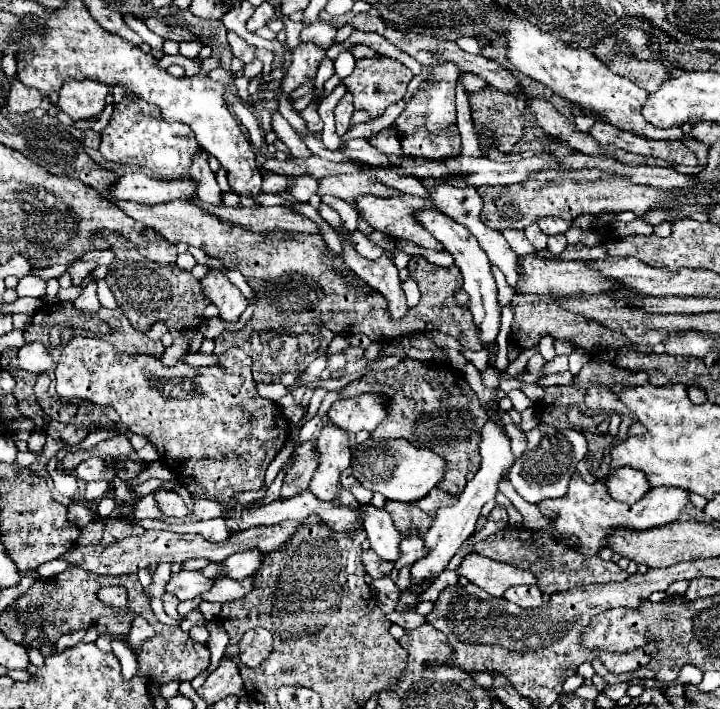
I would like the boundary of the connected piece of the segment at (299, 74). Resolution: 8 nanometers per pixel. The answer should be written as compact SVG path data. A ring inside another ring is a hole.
M302 43L302 45L294 47L292 53L294 53L292 65L290 65L290 69L288 69L288 73L286 73L286 77L282 79L282 85L280 85L282 91L284 91L284 95L286 95L286 99L290 103L294 103L290 99L290 93L294 89L298 89L300 85L304 85L306 81L314 81L316 79L318 65L324 59L326 51L320 49L314 43Z

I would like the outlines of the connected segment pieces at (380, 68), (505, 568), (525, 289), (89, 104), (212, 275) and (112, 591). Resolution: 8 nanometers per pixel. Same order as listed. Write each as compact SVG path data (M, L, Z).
M382 57L380 61L370 61L370 59L356 61L356 67L354 67L352 75L346 77L344 83L346 83L348 91L354 95L354 107L356 109L366 109L370 113L370 117L374 119L374 117L380 117L388 105L392 105L392 103L396 103L404 97L406 85L410 83L412 77L414 75L406 65Z
M478 553L466 555L458 567L458 573L492 597L502 597L506 589L516 585L536 585L536 577L530 571L522 571L520 567L482 557Z
M524 255L522 257L522 267L524 275L520 277L516 291L522 293L540 293L540 295L554 295L554 293L602 293L610 289L618 289L618 281L606 279L598 269L592 269L586 261L582 259L572 259L572 261L550 261L550 259L540 259L536 255Z
M66 79L66 85L60 89L58 107L72 119L98 119L104 105L106 95L110 93L108 85L100 81L70 81Z
M210 269L206 279L202 279L204 295L220 309L220 317L226 323L236 323L244 309L248 307L246 297L240 293L238 287L234 287L226 275L222 275L216 269Z
M122 585L100 587L96 595L110 609L118 609L118 611L126 611L128 609L128 595L126 595L126 587L122 587Z

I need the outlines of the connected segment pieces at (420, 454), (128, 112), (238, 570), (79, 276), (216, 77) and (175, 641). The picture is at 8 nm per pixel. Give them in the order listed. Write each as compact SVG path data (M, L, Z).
M368 437L364 443L354 445L350 467L354 477L370 491L378 491L392 501L418 501L444 479L446 461L432 449L416 447L406 439L374 441Z
M124 99L114 105L114 113L108 121L108 127L102 131L102 143L98 151L104 155L106 161L148 169L160 179L178 179L190 169L192 159L202 151L194 139L196 137L188 125L164 121L156 105L146 103L142 99Z
M248 549L248 551L236 553L234 557L228 557L224 563L226 563L226 569L224 569L226 577L240 581L244 577L254 575L262 567L262 551L260 549Z
M74 261L70 267L68 267L68 275L70 275L70 279L72 279L72 285L80 285L82 281L84 281L84 277L88 275L88 271L92 269L92 267L97 267L96 263L84 263L84 261Z
M214 69L214 71L210 71L210 79L212 81L218 81L218 83L224 83L224 85L230 85L230 83L234 83L234 73L230 73L230 71L226 71L226 69Z
M156 623L156 635L148 639L142 649L138 651L140 669L138 673L148 679L148 683L170 683L170 681L192 681L198 673L202 673L210 665L210 651L208 647L194 643L188 633L184 633L176 625Z

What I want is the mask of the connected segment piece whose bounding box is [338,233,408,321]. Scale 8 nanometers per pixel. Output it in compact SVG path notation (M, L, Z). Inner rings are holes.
M338 233L338 237L340 237L340 243L342 243L344 263L352 271L356 271L358 277L362 277L368 285L372 285L376 291L380 291L386 297L390 317L394 321L400 321L408 313L408 307L406 307L406 297L402 293L402 287L400 287L398 269L392 263L392 253L384 253L380 259L370 261L370 259L364 259L352 247L352 243L346 239L346 235Z

